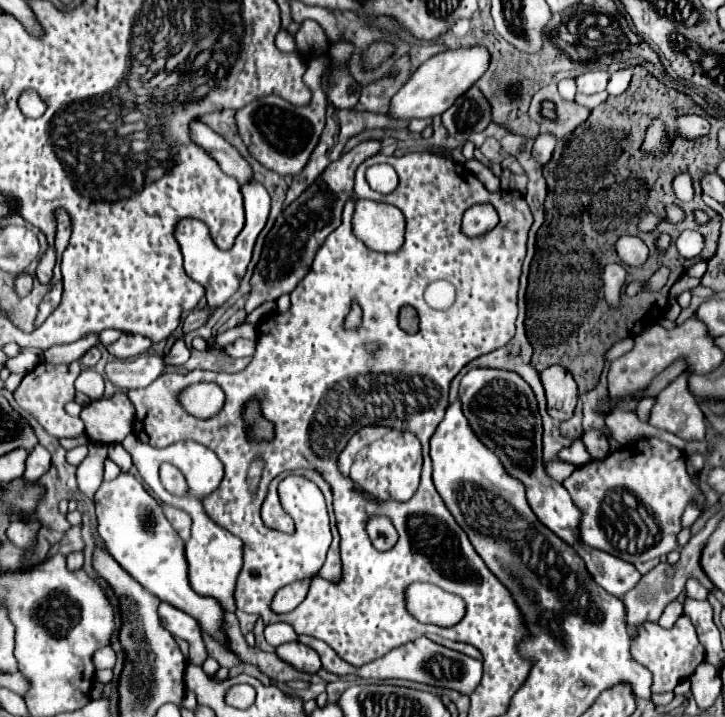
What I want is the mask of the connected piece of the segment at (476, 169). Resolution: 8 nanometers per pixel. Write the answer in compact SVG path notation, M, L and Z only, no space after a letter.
M479 160L467 162L465 166L467 166L467 168L485 184L485 188L487 188L489 192L499 192L499 178L497 178L487 166L483 166Z

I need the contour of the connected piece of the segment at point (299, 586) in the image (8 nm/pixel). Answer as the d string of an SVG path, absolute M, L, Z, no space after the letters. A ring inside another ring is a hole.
M303 580L303 582L287 584L281 590L277 590L271 600L271 610L275 614L287 614L287 612L295 610L303 602L303 588L307 588L307 586L309 586L309 580Z

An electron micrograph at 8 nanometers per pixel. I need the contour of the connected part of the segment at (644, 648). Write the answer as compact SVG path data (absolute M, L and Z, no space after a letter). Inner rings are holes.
M685 614L669 630L661 628L655 622L641 624L641 628L637 628L637 636L631 638L631 656L653 674L653 684L651 684L653 694L671 692L681 680L689 678L695 668L705 660L705 652L697 640L695 628L689 616Z

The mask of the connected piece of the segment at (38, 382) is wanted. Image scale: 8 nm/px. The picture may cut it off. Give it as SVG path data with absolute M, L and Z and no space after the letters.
M39 362L19 384L19 388L13 392L17 404L37 418L37 422L55 438L77 438L83 434L83 424L79 418L69 418L69 414L63 410L67 402L75 398L75 380L81 372L79 362L71 364L49 364Z

